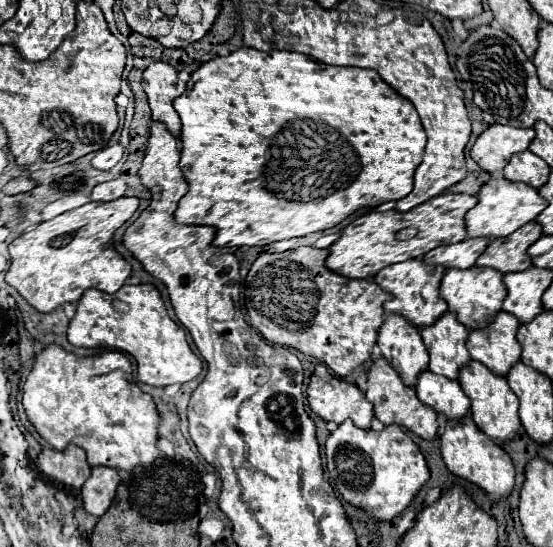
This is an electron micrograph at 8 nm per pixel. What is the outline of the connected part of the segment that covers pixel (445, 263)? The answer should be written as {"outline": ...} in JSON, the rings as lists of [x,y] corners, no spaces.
{"outline":[[[483,238],[475,240],[475,242],[459,242],[459,244],[447,244],[447,246],[439,246],[431,252],[427,252],[423,256],[425,264],[439,264],[443,268],[471,268],[475,264],[475,260],[483,254],[483,250],[487,248],[487,242],[483,242]]]}

